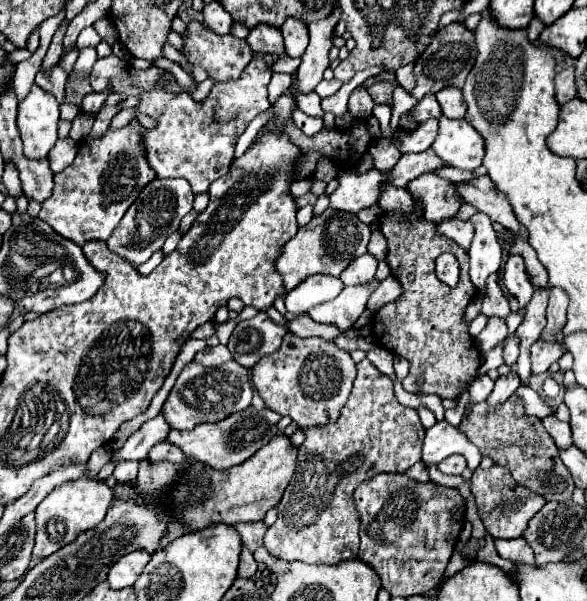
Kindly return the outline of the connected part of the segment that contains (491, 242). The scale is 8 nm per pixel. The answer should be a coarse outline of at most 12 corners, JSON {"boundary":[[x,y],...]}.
{"boundary":[[476,212],[468,250],[469,275],[476,288],[498,272],[502,246],[492,220]]}

